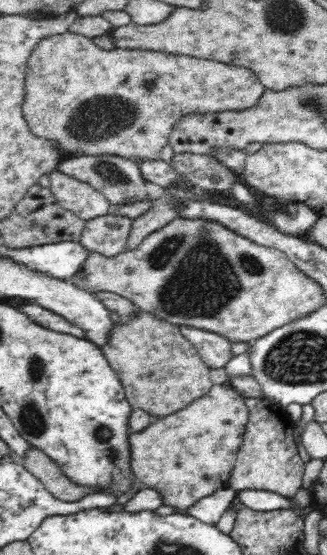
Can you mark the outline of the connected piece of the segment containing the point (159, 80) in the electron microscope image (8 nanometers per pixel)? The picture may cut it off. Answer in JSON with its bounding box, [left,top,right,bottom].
[21,32,265,160]

